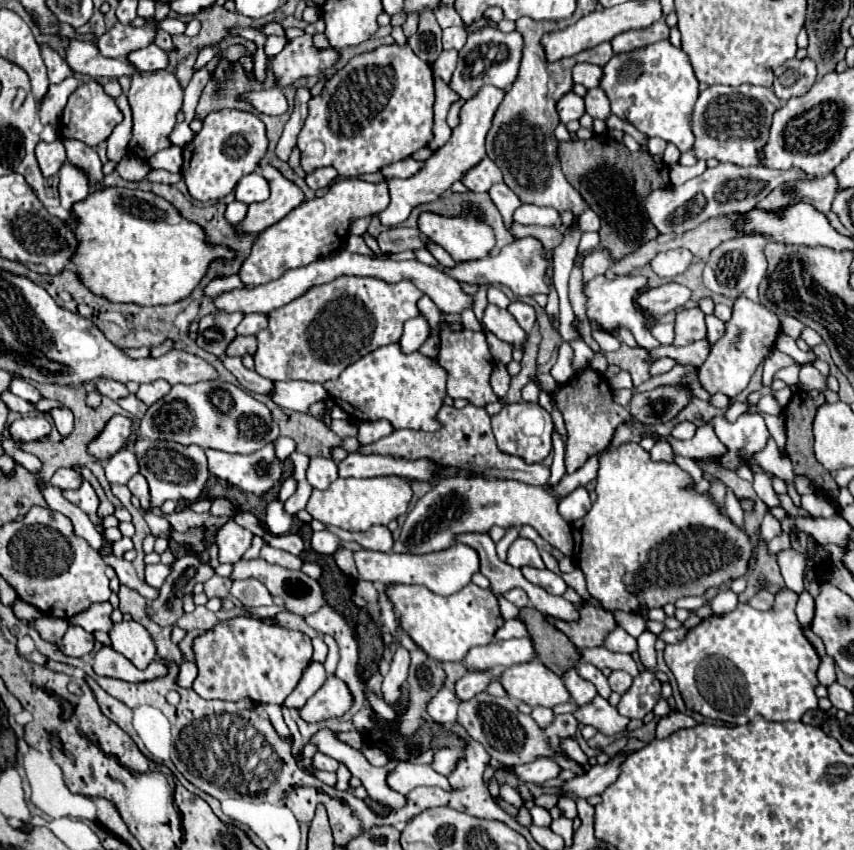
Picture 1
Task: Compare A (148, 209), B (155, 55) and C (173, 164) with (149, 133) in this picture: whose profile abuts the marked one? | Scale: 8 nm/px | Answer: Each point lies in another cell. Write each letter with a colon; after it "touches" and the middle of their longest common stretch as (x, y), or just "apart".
A: apart
B: touches (152, 70)
C: touches (158, 151)

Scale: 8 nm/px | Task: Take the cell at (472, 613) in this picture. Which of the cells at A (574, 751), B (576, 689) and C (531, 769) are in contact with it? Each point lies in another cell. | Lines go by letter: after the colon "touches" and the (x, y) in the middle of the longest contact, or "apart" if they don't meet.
A: apart
B: apart
C: apart

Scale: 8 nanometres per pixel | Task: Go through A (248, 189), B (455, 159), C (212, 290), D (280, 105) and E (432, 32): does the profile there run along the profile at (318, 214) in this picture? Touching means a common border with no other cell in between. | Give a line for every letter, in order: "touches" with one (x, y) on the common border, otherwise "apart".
A: apart
B: touches (389, 198)
C: touches (240, 280)
D: apart
E: apart

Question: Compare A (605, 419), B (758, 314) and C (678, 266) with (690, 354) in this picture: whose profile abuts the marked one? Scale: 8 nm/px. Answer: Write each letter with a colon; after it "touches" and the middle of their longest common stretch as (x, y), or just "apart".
A: apart
B: touches (706, 356)
C: apart

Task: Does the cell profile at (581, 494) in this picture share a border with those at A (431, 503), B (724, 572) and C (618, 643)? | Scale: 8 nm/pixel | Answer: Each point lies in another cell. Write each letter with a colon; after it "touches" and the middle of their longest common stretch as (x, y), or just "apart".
A: touches (560, 501)
B: touches (586, 513)
C: apart

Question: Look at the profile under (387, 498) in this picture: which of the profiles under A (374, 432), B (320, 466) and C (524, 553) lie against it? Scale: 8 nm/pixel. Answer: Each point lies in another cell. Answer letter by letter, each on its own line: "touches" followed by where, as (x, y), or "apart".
A: apart
B: touches (324, 489)
C: apart

